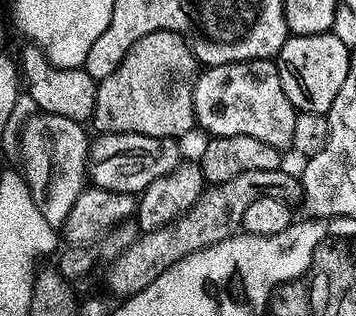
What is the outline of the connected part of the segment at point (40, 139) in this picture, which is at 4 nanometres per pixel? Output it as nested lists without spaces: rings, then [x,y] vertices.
[[[43,112],[35,115],[24,126],[20,134],[20,154],[24,157],[22,173],[24,181],[32,190],[34,200],[38,204],[38,212],[42,212],[46,224],[53,228],[63,227],[64,221],[70,216],[70,210],[74,208],[74,202],[86,188],[86,179],[90,174],[90,137],[89,131],[83,125],[74,120],[66,120],[66,116],[54,116]]]

